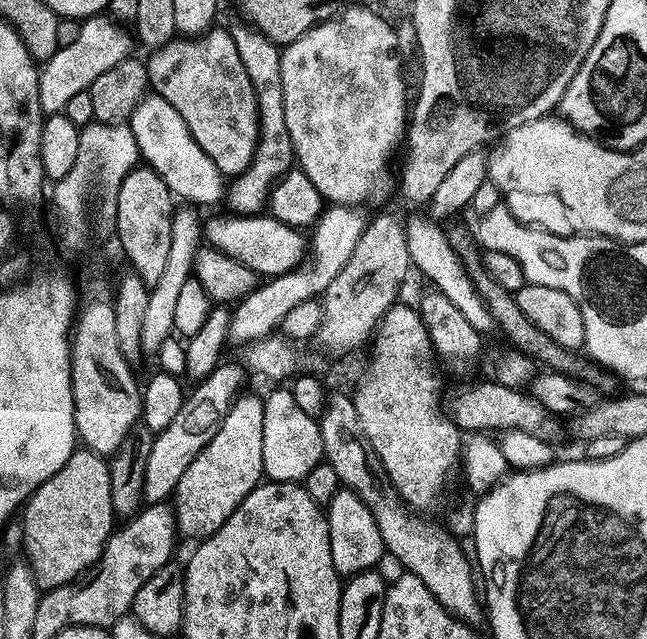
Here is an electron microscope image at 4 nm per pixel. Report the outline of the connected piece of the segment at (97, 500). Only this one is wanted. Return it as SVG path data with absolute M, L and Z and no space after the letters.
M83 446L70 454L66 466L58 470L28 497L22 508L23 555L42 590L57 588L77 580L95 566L114 531L110 502L109 461Z

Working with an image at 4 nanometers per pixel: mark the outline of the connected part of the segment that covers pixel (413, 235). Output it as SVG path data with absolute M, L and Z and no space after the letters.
M427 215L408 216L406 220L408 230L408 253L412 259L415 271L420 271L428 280L433 280L435 291L446 294L450 302L454 302L455 308L469 321L474 330L482 334L494 328L491 312L488 304L484 301L476 289L472 280L472 273L466 267L461 253L456 250L450 236L443 232L442 227L434 223Z

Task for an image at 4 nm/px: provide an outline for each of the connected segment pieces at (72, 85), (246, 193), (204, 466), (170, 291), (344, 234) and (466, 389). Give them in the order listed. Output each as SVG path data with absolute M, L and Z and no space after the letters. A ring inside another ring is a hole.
M101 14L98 16L85 17L80 22L78 37L73 44L67 48L57 48L55 54L50 59L43 61L38 75L38 94L35 99L57 100L61 105L70 101L74 94L82 94L89 91L91 84L96 78L99 78L118 64L129 59L134 45L131 33L123 25L109 15Z
M241 25L232 26L230 31L241 56L242 66L246 66L246 74L250 74L250 82L254 86L260 115L260 136L256 139L256 149L250 166L242 174L231 177L226 188L226 204L232 207L229 209L237 216L255 216L265 211L268 198L272 195L272 187L293 167L294 153L290 130L286 130L286 102L282 98L281 51L251 25Z
M237 395L226 418L218 426L218 434L186 466L186 474L178 478L174 493L176 526L181 537L207 538L214 535L234 514L234 510L254 490L264 476L262 466L262 418L264 396Z
M180 206L173 211L170 222L170 254L159 281L148 290L146 314L142 318L142 346L145 353L159 353L165 340L173 335L172 323L176 320L176 311L180 308L180 299L184 296L184 287L193 275L192 266L196 252L202 246L202 216L192 206ZM184 207L184 208L180 208Z
M333 204L325 207L320 213L319 220L316 221L310 232L310 262L305 262L293 272L287 272L285 276L274 276L263 281L265 286L272 286L272 308L274 308L274 327L279 329L286 314L294 310L307 300L317 299L330 286L338 274L342 274L342 268L346 262L350 262L350 254L354 254L354 246L362 238L366 225L366 216L359 207L347 204Z
M492 378L481 384L470 384L456 388L446 396L446 411L464 434L503 434L511 429L524 431L553 446L559 445L560 424L553 413L542 402L538 402L524 390L502 386Z

